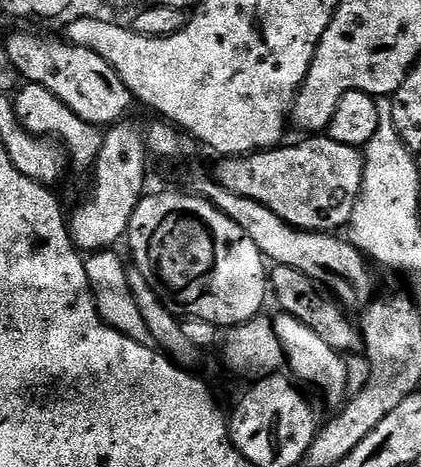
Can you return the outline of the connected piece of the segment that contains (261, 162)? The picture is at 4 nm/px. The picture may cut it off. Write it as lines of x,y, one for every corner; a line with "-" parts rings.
308,135
297,145
281,144
275,149
263,149
258,153
247,153
245,157
220,157
217,160
214,180
222,187
234,191
234,195
246,195
254,203
262,203
278,219
282,219
293,229
306,233
335,234
347,226
354,215
364,174
364,155
355,145
338,143
327,135

